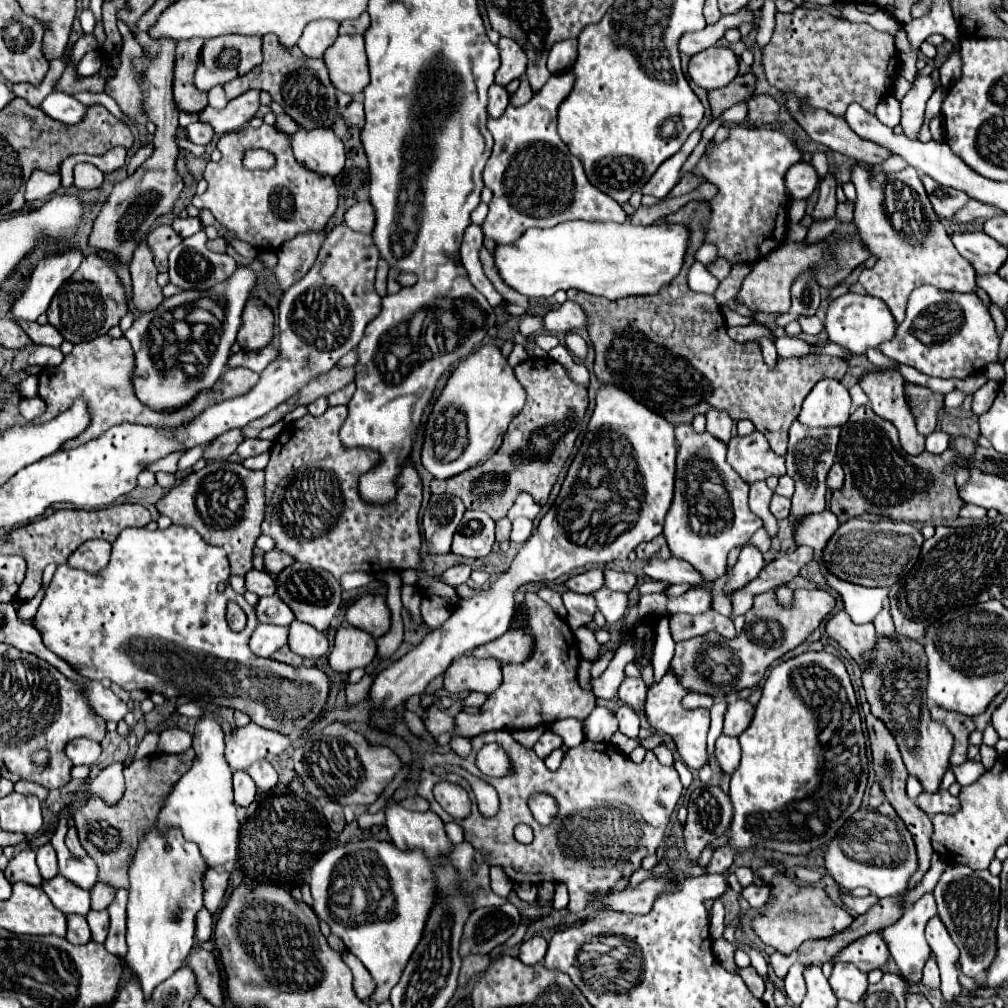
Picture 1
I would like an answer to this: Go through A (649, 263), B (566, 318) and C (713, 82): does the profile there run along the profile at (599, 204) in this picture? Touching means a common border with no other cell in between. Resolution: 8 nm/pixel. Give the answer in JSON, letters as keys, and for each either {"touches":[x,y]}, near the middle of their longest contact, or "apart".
{"A":{"touches":[559,223]},"B":"apart","C":"apart"}

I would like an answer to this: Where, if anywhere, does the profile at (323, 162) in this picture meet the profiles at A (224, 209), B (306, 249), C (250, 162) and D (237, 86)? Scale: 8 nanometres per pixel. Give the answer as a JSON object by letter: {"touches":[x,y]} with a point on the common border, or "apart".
{"A":{"touches":[301,163]},"B":"apart","C":"apart","D":{"touches":[317,126]}}

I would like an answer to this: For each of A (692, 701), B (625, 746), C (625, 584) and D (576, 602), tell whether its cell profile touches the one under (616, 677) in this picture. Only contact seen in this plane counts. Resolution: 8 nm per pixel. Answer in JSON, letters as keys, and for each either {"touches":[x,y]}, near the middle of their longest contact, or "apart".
{"A":"apart","B":"apart","C":"apart","D":"apart"}

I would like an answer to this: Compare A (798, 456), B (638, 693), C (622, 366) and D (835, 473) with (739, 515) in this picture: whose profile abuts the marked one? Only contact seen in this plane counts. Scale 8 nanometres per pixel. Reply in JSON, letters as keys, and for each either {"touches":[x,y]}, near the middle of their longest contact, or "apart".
{"A":"apart","B":"apart","C":{"touches":[682,424]},"D":"apart"}

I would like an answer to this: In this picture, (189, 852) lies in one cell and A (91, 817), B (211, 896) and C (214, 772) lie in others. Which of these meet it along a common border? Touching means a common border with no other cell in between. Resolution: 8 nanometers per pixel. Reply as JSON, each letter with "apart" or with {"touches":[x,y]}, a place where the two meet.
{"A":{"touches":[134,856]},"B":{"touches":[202,886]},"C":{"touches":[185,838]}}

